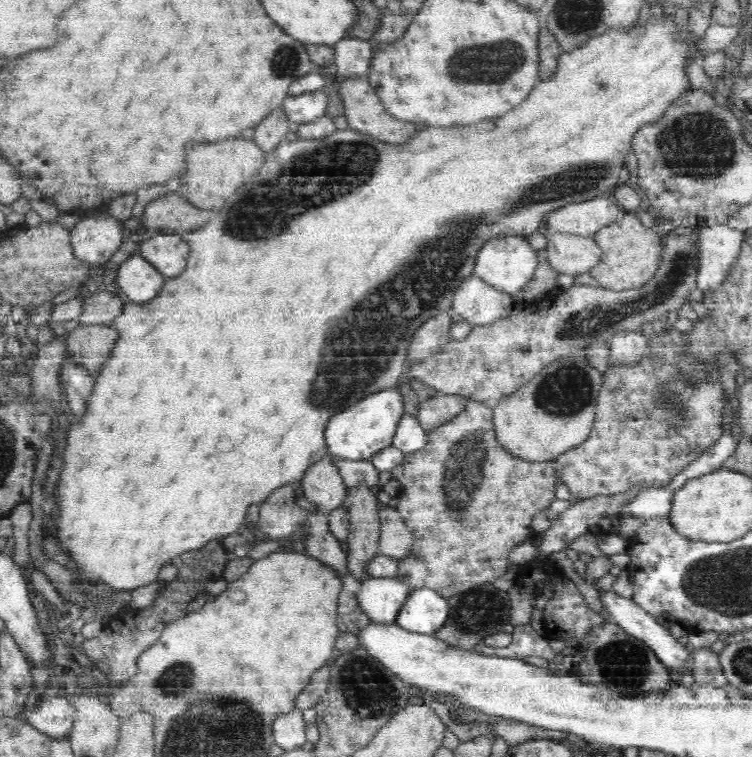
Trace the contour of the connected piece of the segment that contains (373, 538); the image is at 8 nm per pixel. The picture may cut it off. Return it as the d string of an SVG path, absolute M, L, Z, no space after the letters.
M351 487L347 490L347 496L342 505L348 510L350 518L350 532L344 541L346 543L348 569L350 569L351 576L356 578L358 582L364 582L371 577L367 564L379 554L377 545L381 525L378 516L378 501L378 498L371 492L371 488Z

